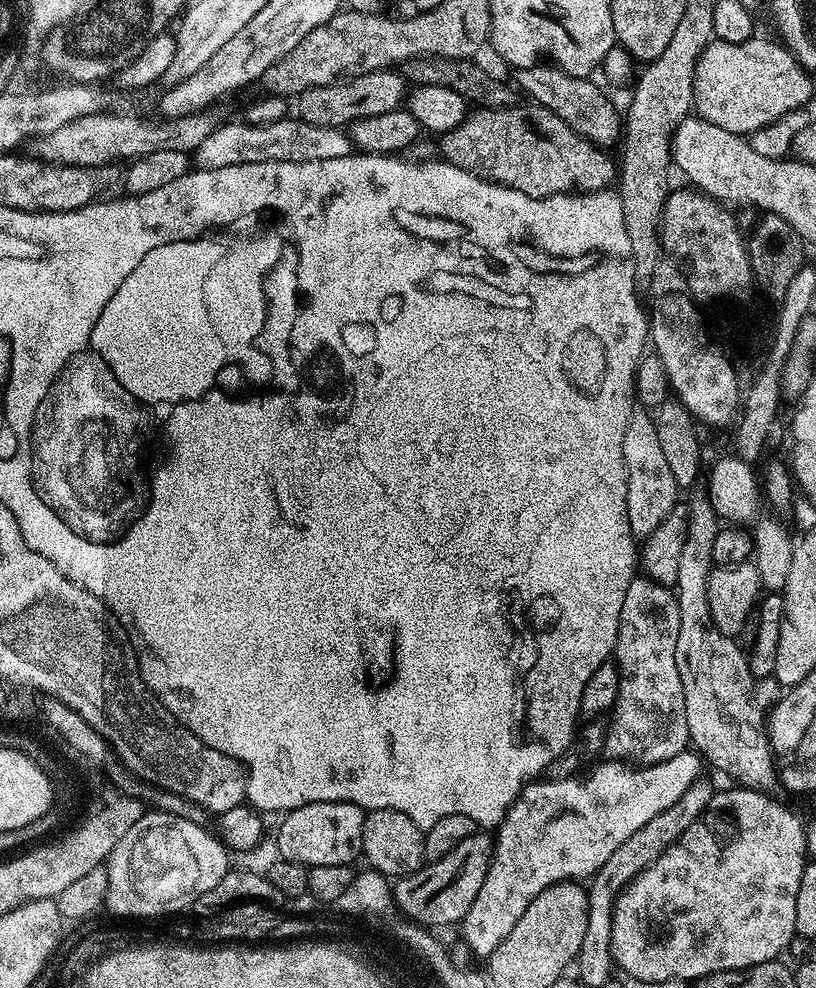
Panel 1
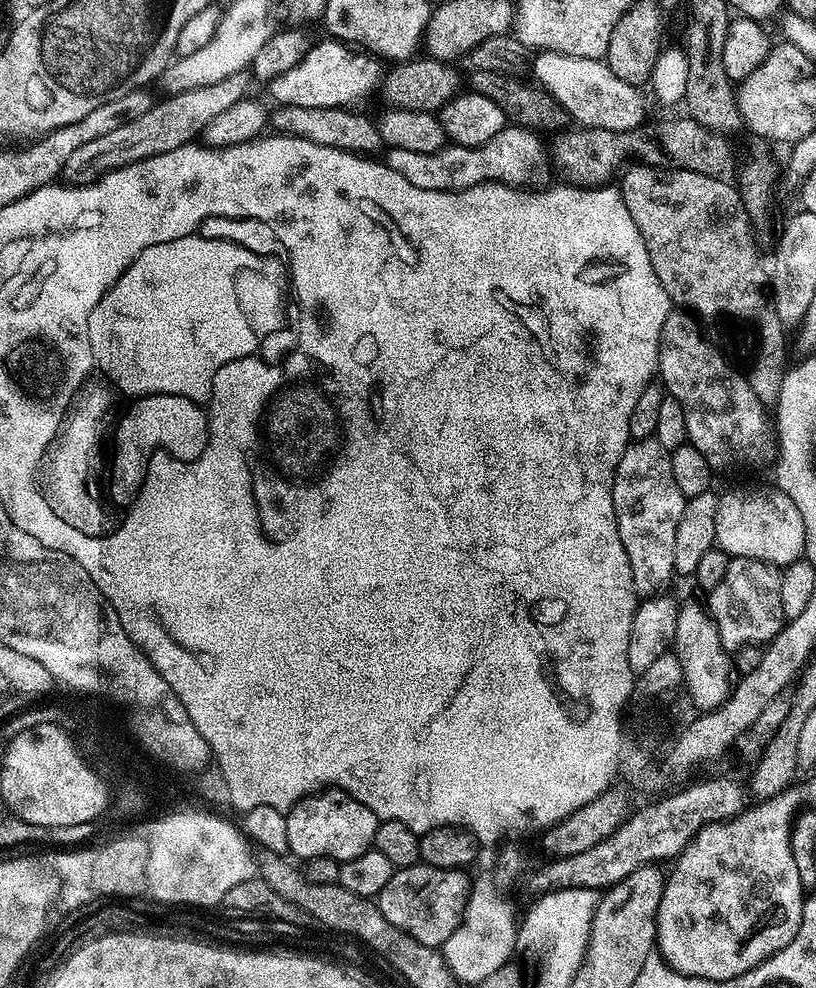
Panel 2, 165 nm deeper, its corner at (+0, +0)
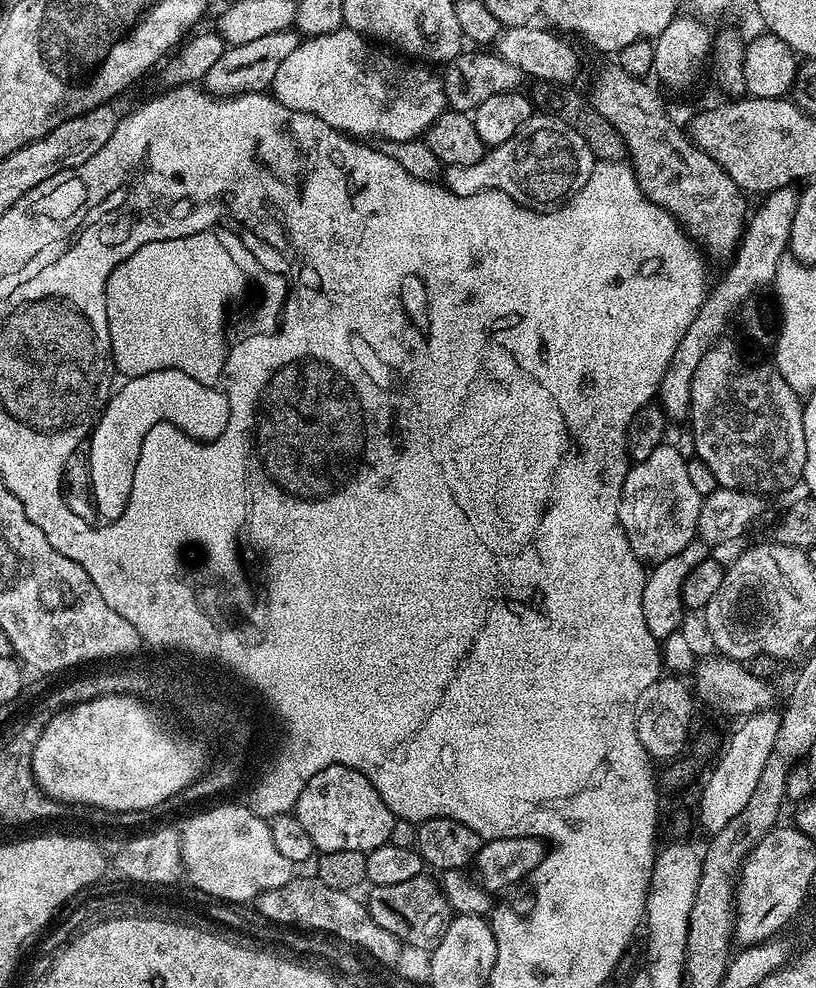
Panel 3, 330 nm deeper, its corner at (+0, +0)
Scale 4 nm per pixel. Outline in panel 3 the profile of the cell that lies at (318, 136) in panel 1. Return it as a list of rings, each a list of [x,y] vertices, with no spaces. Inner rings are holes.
[[[521,131],[516,132],[514,138],[489,147],[478,162],[465,168],[449,167],[443,173],[443,183],[455,196],[469,196],[479,192],[505,192],[521,208],[534,204],[538,206],[538,202],[544,202],[540,198],[546,198],[546,168],[536,168],[536,164],[532,164],[532,152],[528,152],[528,144],[536,143],[538,140],[524,140]]]

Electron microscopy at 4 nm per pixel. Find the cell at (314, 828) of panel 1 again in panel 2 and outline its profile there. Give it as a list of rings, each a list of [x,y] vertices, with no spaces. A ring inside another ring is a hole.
[[[325,790],[317,792],[315,796],[297,799],[296,805],[287,809],[286,815],[288,852],[300,862],[326,855],[343,862],[358,858],[360,853],[369,851],[376,842],[376,813],[362,806],[359,798],[348,796],[345,792]]]

